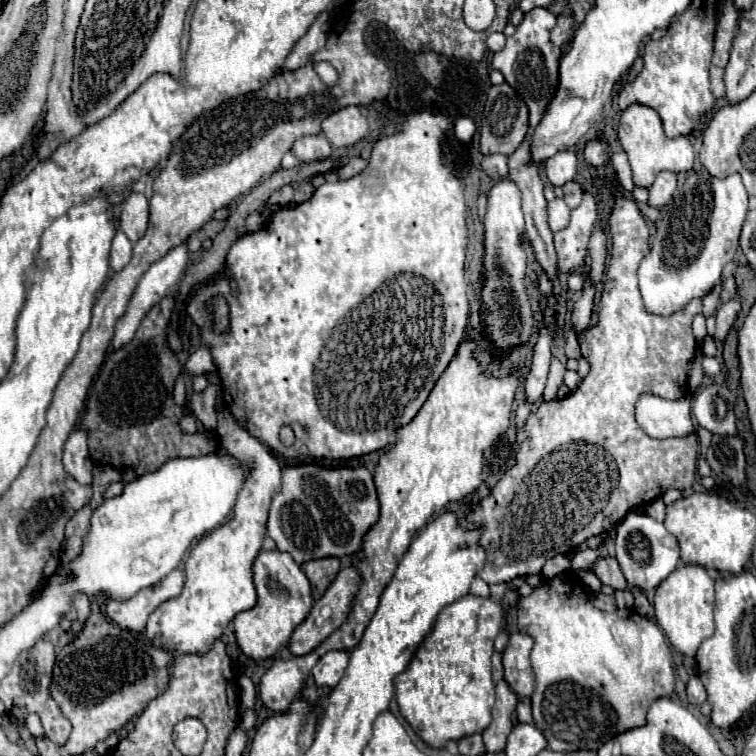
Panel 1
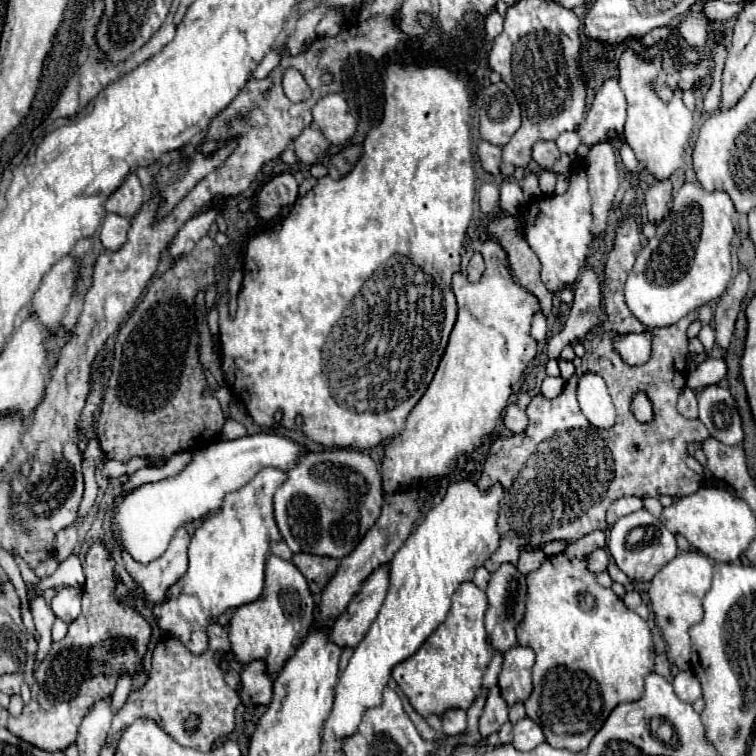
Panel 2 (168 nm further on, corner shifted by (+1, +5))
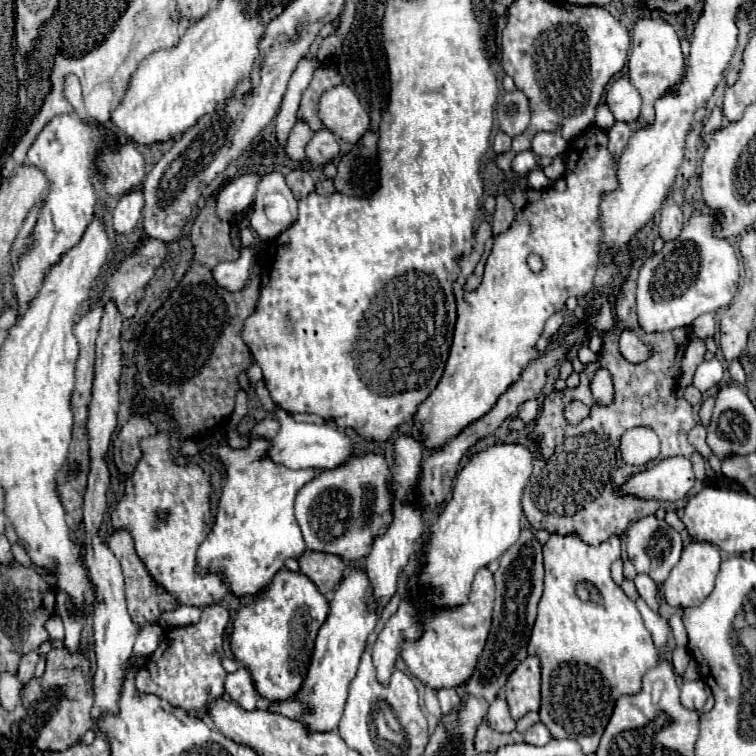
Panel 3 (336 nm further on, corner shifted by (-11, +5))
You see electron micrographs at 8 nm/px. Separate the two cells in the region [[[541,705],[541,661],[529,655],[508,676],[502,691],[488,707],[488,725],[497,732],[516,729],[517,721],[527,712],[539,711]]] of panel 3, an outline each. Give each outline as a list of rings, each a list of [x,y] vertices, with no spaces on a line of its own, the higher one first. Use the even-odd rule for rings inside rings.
[[[529,655],[508,676],[502,691],[514,720],[527,712],[539,711],[541,705],[541,661],[539,656]]]
[[[500,691],[488,707],[488,725],[497,732],[508,733],[516,729],[517,721],[512,718],[505,693]]]

